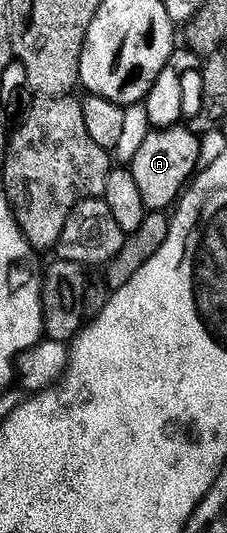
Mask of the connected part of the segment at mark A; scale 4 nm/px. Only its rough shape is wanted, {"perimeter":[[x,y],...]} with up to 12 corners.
{"perimeter":[[154,127],[127,167],[146,209],[168,209],[198,167],[199,136]]}

